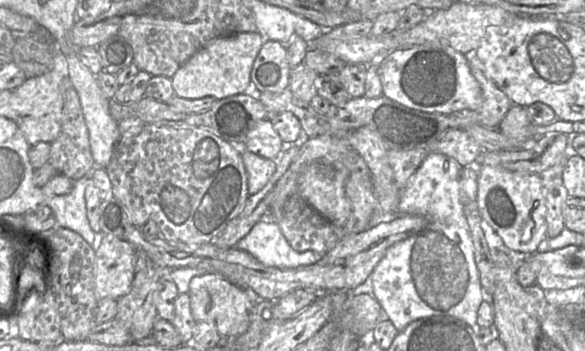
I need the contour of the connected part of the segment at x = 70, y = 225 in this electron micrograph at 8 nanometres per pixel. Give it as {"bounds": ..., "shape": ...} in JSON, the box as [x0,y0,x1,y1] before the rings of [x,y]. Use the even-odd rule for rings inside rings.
{"bounds":[44,172,95,245],"shape":[[[91,172],[73,181],[68,194],[49,197],[45,200],[44,205],[52,209],[57,226],[78,233],[87,243],[92,245],[95,233],[89,225],[85,203],[85,188],[88,179],[91,179]]]}

